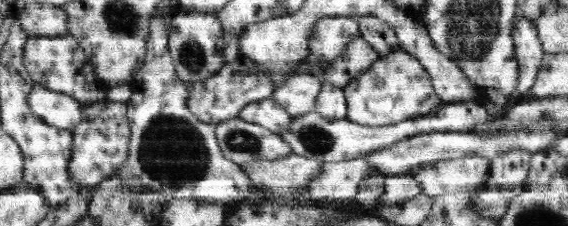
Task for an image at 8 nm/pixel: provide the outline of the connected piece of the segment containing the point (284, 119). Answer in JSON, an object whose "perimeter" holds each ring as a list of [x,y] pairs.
{"perimeter":[[[272,97],[246,105],[238,114],[242,120],[259,124],[276,134],[290,127],[293,116]]]}

